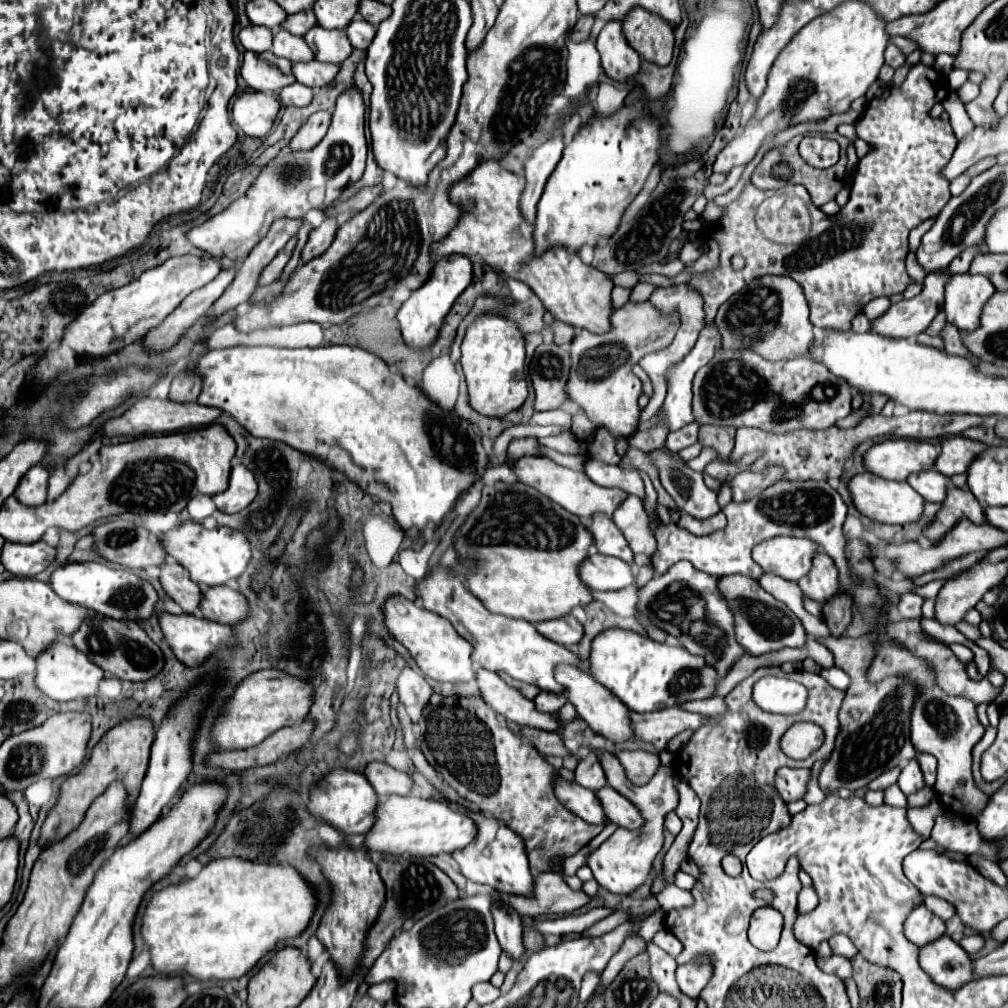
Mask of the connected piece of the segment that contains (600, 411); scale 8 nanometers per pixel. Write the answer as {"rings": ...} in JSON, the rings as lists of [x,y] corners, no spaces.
{"rings":[[[626,303],[610,315],[610,331],[608,333],[592,333],[578,331],[572,339],[570,347],[570,379],[566,383],[568,399],[588,415],[588,419],[596,427],[604,427],[610,431],[614,441],[620,437],[630,437],[640,419],[638,397],[642,395],[642,381],[632,373],[632,365],[642,359],[642,355],[650,351],[658,351],[658,347],[666,347],[670,343],[670,335],[674,335],[674,319],[658,319],[654,315],[654,307],[650,303]]]}

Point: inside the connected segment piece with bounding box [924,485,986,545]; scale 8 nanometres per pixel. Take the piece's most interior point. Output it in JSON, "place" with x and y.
{"place":[959,504]}

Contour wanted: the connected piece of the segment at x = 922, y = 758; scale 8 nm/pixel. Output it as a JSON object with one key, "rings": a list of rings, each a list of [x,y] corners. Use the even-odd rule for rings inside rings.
{"rings":[[[920,753],[916,759],[918,759],[920,769],[922,769],[922,773],[924,773],[926,785],[934,787],[934,783],[936,783],[936,759],[934,759],[932,755],[928,755],[928,753]]]}

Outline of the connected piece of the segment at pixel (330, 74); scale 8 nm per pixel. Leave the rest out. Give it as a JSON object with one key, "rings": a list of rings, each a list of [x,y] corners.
{"rings":[[[308,61],[308,63],[292,63],[292,73],[298,83],[308,85],[312,89],[320,89],[334,79],[340,65],[322,63],[322,61]]]}

